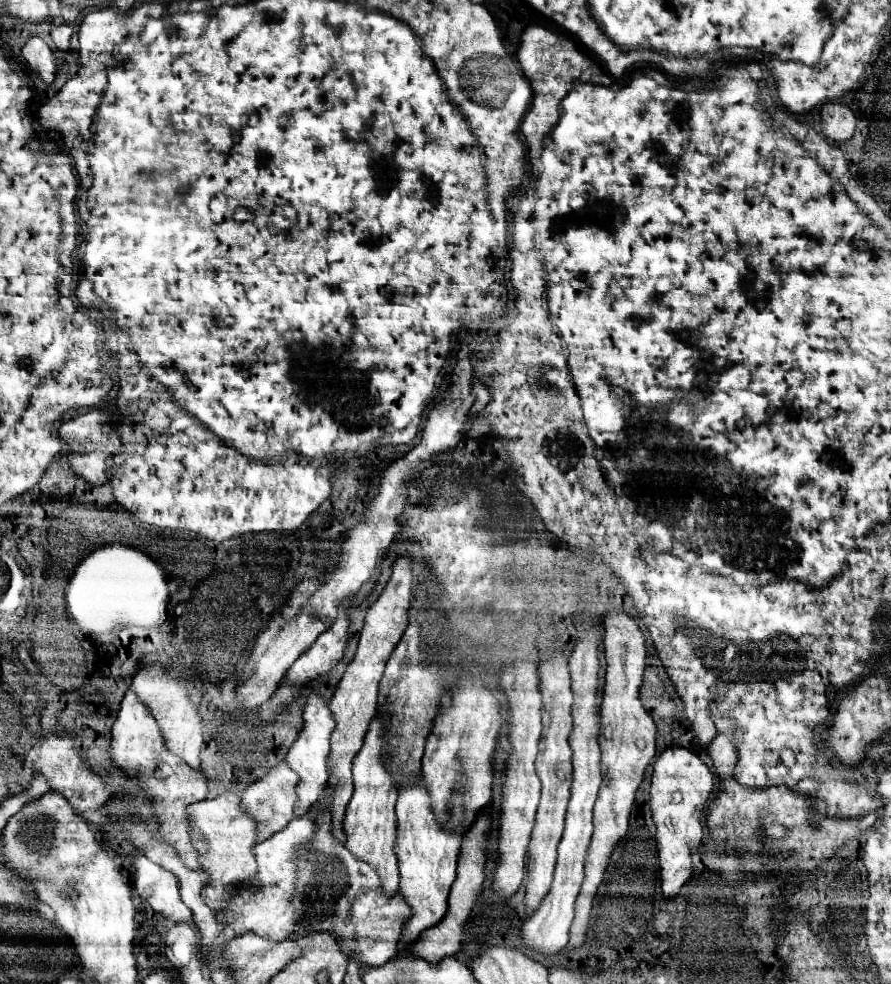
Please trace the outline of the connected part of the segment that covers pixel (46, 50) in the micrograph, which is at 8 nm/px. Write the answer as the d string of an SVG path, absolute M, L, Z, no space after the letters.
M33 35L25 47L23 47L23 57L31 65L31 69L45 81L51 83L55 77L55 61L53 61L53 51L51 47L37 35Z

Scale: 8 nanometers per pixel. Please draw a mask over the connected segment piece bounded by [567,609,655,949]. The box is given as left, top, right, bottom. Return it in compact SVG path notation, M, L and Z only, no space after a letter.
M623 609L609 611L603 617L603 627L605 627L603 649L607 657L607 675L605 675L605 689L601 703L601 735L599 735L599 745L603 753L601 759L603 783L599 797L595 801L595 815L593 815L595 831L585 861L585 881L575 901L575 919L571 925L571 939L567 943L567 949L577 949L585 941L591 907L581 903L593 903L593 897L597 895L597 887L603 881L603 871L609 863L613 847L617 845L619 839L627 835L629 813L635 799L635 791L643 781L647 765L655 757L655 723L651 715L645 713L639 699L639 687L643 683L645 653L647 653L645 635L637 625L637 621Z

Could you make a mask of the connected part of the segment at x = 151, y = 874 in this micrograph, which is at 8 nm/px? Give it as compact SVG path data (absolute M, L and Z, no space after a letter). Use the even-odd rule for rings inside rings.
M131 853L131 865L135 867L135 889L137 893L165 917L174 922L190 923L191 911L183 903L179 893L179 883L173 873L161 865L149 861L141 853ZM175 915L175 917L173 917Z

